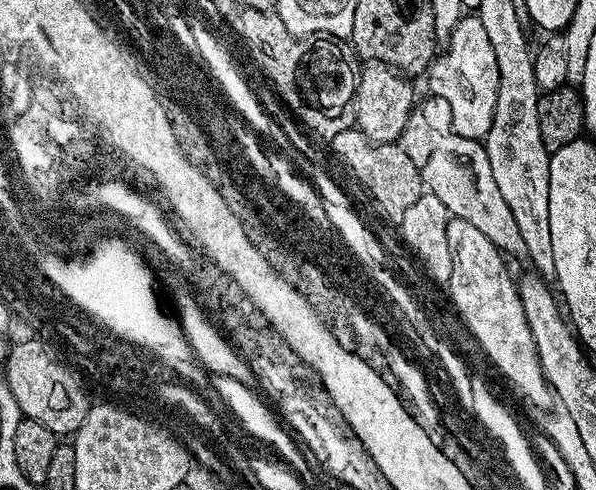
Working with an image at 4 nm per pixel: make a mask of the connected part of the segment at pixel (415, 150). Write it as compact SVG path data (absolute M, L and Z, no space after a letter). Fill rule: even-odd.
M428 96L421 106L419 103L413 109L402 135L402 145L406 156L410 156L418 168L425 191L438 196L438 200L446 204L451 217L466 220L474 224L474 228L486 232L486 240L493 242L509 259L525 257L526 244L522 241L522 232L518 232L514 212L510 212L502 192L498 192L498 183L494 181L490 156L486 156L483 141L458 136L458 132L454 132L450 104L446 104L446 100Z

